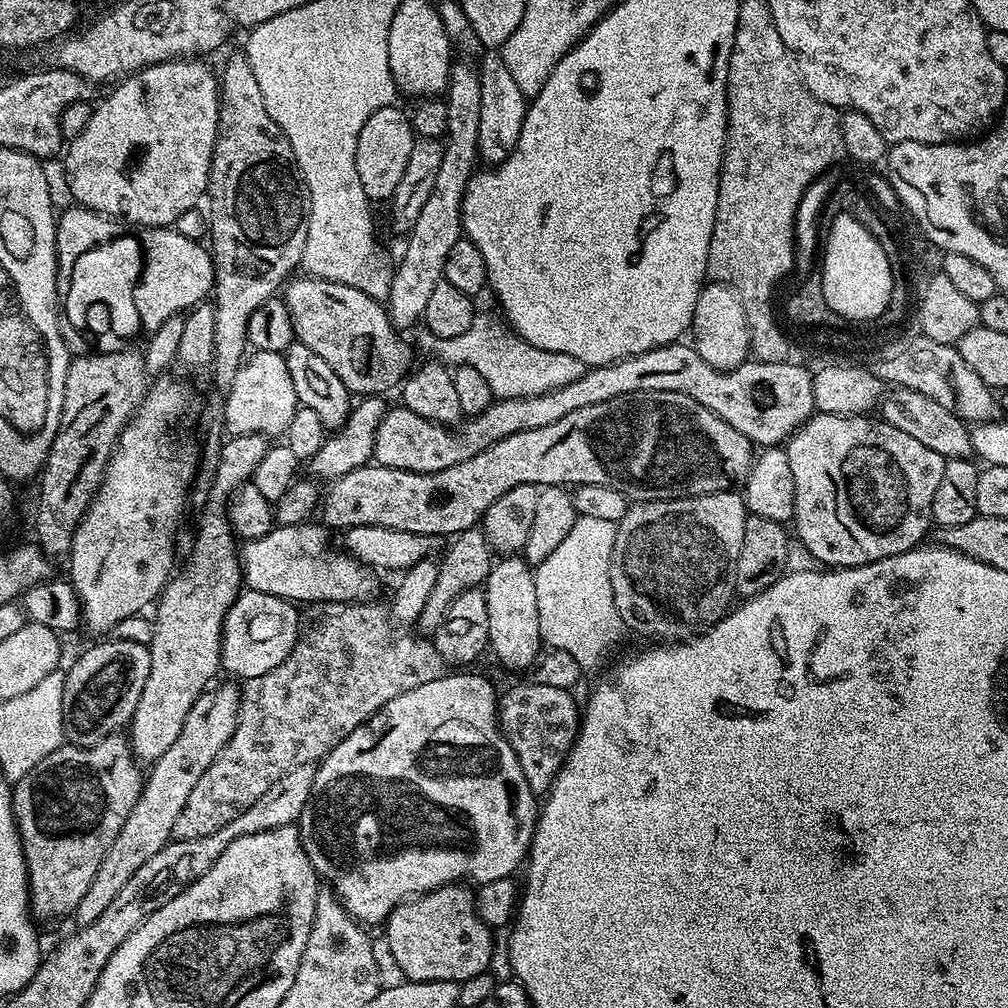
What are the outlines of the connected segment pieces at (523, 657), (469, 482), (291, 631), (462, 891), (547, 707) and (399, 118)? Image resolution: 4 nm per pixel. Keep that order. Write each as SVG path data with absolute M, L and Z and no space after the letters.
M520 554L501 555L489 570L482 591L490 617L490 652L508 668L531 669L542 655L538 626L538 590L533 565Z
M635 392L610 398L610 402L582 406L582 410L573 410L566 414L566 418L550 422L550 426L510 434L476 456L466 458L446 470L411 472L369 462L362 468L350 470L350 474L342 474L327 485L328 492L326 488L318 516L332 530L347 530L369 524L423 536L452 538L468 528L477 527L483 521L487 508L494 506L494 502L498 502L506 490L514 490L514 486L608 484L632 502L673 500L725 491L729 487L728 480L740 482L747 477L753 459L752 441L738 434L730 422L718 418L714 410L706 410L702 402L694 402L694 398L681 392Z
M241 591L224 619L224 637L219 655L223 671L245 681L274 670L274 666L283 662L300 641L302 620L300 624L299 611L301 609L293 601L283 600L274 594Z
M460 882L447 884L419 898L404 900L389 914L386 935L405 981L461 982L493 967L493 929L482 922L473 889L464 887L468 886Z
M530 680L528 684L518 684L502 692L497 701L500 730L522 766L527 785L537 796L545 795L551 788L579 732L582 714L572 695L567 688L546 686Z
M390 103L385 108L374 110L370 118L362 126L362 134L358 134L358 150L356 151L356 169L358 182L362 182L362 190L366 190L369 201L391 201L398 182L402 182L402 173L406 171L406 161L410 159L410 150L414 150L417 135L412 130L412 122L407 111L396 108Z

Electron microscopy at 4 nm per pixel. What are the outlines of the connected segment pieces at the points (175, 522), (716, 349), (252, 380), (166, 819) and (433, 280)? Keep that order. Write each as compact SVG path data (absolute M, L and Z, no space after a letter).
M157 379L149 387L143 402L136 407L136 413L122 430L120 441L108 460L104 480L76 528L72 550L66 560L72 589L80 599L83 627L92 632L111 633L113 626L124 618L141 615L145 611L143 608L148 603L149 607L163 592L174 572L176 531L184 516L184 503L190 500L198 456L188 448L176 448L172 441L172 427L183 414L188 396L178 381L164 379Z
M708 282L700 289L698 302L694 306L690 340L696 353L706 358L706 362L710 362L710 366L714 366L720 372L737 368L749 359L752 339L748 333L746 314L742 310L742 302L736 297L736 292L727 284Z
M253 351L240 365L230 392L223 401L224 427L231 435L283 437L290 426L290 418L294 418L298 407L294 382L290 382L290 372L286 370L283 355L278 352Z
M217 683L211 690L203 692L198 702L194 702L190 714L186 714L182 734L174 741L174 746L170 746L162 758L151 761L149 768L152 769L149 772L147 769L138 802L134 802L134 810L130 810L130 818L126 818L122 830L118 830L118 838L114 838L110 850L106 850L102 866L98 866L98 874L94 874L90 882L90 890L82 894L82 902L78 902L74 913L77 925L94 922L94 918L98 918L102 910L114 902L118 890L134 878L134 873L173 839L174 822L178 822L178 814L182 814L182 806L186 806L190 790L194 790L198 778L206 774L210 762L218 758L236 729L242 688L239 683L230 683L234 684Z
M453 63L452 73L448 79L446 99L444 100L448 131L446 139L443 141L442 163L438 166L438 174L432 183L430 198L426 198L426 206L422 206L422 214L418 214L418 218L412 223L412 229L406 234L405 240L408 241L404 244L404 257L401 258L400 265L398 263L395 265L390 294L386 301L387 314L397 329L404 330L404 328L411 326L412 320L419 321L423 317L426 302L430 299L434 286L438 286L438 282L444 278L446 257L450 254L454 242L458 242L462 238L464 192L468 189L468 182L478 166L478 122L481 117L481 95L482 86L480 85L480 74L477 65L475 63Z

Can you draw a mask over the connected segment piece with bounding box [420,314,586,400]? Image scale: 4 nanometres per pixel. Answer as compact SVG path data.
M484 314L477 315L470 330L466 330L466 334L458 334L458 338L438 338L434 333L424 330L421 331L420 344L426 351L433 352L436 355L433 357L445 365L465 364L466 367L473 368L484 379L485 386L493 392L491 395L501 400L537 396L558 390L582 378L586 366L581 360L570 354L542 350L538 346L527 344L497 320L491 320Z

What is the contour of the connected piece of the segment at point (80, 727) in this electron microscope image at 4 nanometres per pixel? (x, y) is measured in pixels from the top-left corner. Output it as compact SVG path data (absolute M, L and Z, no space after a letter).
M104 638L101 644L88 648L72 664L72 669L64 672L64 693L62 694L62 714L64 715L64 738L69 744L80 748L89 748L102 742L108 736L117 735L120 728L131 721L134 706L138 706L138 698L142 698L142 686L146 686L146 678L150 674L150 654L147 644L134 641Z

